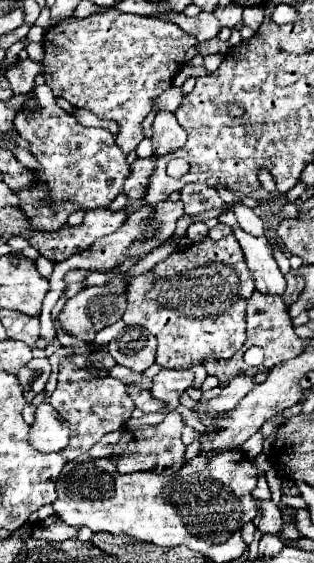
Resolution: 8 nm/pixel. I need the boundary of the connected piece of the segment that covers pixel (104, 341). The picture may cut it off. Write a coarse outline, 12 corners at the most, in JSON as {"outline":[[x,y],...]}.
{"outline":[[122,320],[100,330],[90,344],[90,354],[96,347],[108,345],[126,326]]}

